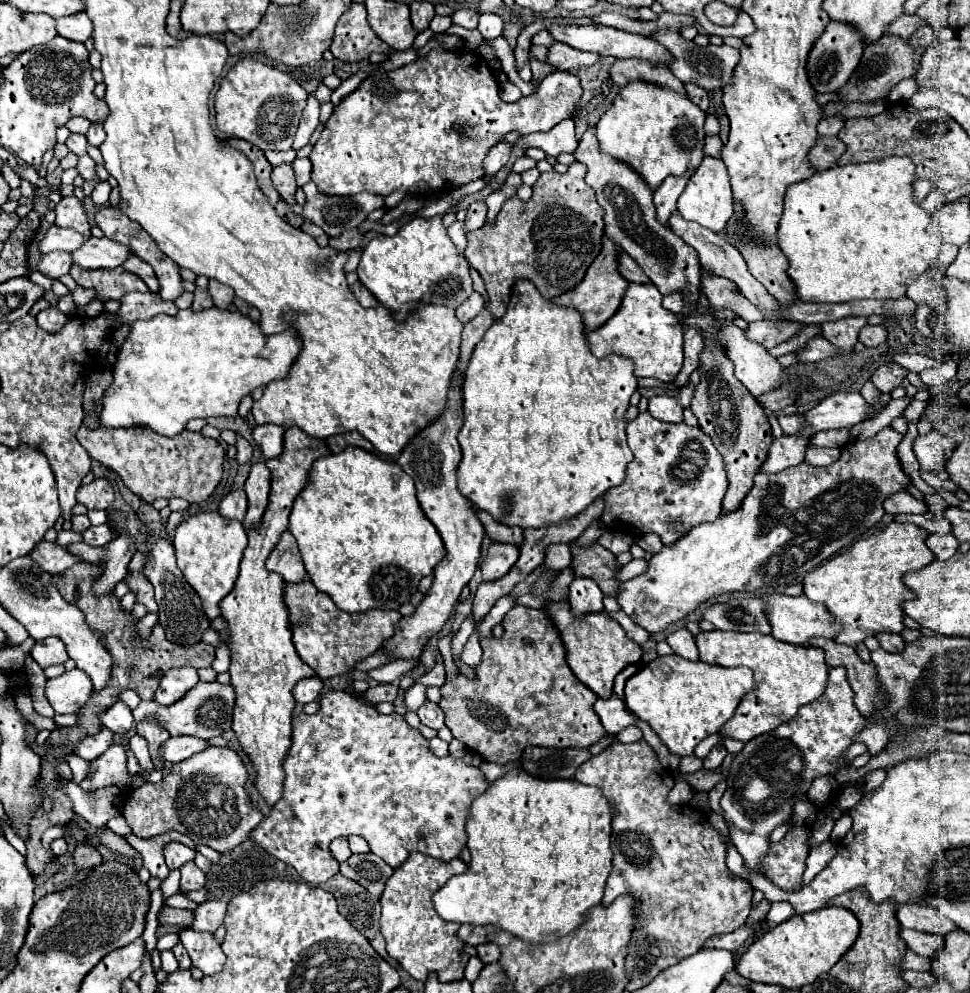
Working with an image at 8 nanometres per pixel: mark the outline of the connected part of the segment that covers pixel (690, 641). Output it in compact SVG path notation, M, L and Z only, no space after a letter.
M678 629L668 635L666 643L672 647L672 651L688 661L698 661L698 649L694 643L694 637L690 635L688 629Z

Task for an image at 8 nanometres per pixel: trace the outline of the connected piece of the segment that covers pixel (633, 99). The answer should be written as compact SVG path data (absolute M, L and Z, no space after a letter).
M634 81L626 87L618 89L618 95L614 97L608 111L600 117L596 125L596 135L600 141L600 149L608 155L614 155L616 159L622 159L632 169L636 169L642 179L650 185L650 189L656 189L668 175L684 175L688 167L698 167L704 153L704 119L706 113L698 111L694 103L686 95L678 95L676 91L670 91L668 87L658 87L656 83L642 83Z

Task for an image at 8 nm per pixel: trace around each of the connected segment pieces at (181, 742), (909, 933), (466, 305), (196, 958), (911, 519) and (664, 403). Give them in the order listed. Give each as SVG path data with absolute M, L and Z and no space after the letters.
M170 737L160 747L160 755L164 757L164 761L178 763L178 761L184 761L184 759L192 757L198 751L204 751L206 747L210 747L210 743L206 739L198 739L198 737Z
M902 929L900 937L906 941L908 949L912 949L914 953L918 953L922 957L938 955L942 941L944 941L940 935L930 935L930 933L922 933L922 931L914 931L914 929Z
M474 293L470 299L466 299L466 301L456 309L456 317L458 317L460 323L468 323L468 321L472 321L482 309L484 309L484 299L482 299L482 295Z
M184 929L180 931L180 943L186 947L192 965L198 967L204 975L214 975L218 971L222 971L226 955L220 947L220 943L216 941L214 933L206 935L202 931L194 931L194 929Z
M926 511L922 515L898 515L896 517L898 523L914 523L924 527L928 533L950 533L950 521L942 515L942 513L934 513L934 511Z
M652 397L648 405L648 413L660 421L666 423L682 423L682 405L676 401L676 397Z

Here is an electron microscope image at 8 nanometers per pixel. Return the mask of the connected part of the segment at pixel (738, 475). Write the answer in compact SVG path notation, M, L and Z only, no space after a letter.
M706 343L700 355L698 369L700 369L700 383L696 385L690 407L698 417L700 429L712 439L714 447L724 459L728 491L722 501L722 513L730 513L740 507L742 499L752 489L752 479L766 461L774 437L764 409L758 405L754 395L750 395L750 391L734 377L734 365L726 357L722 347L716 345L712 347L710 343Z

